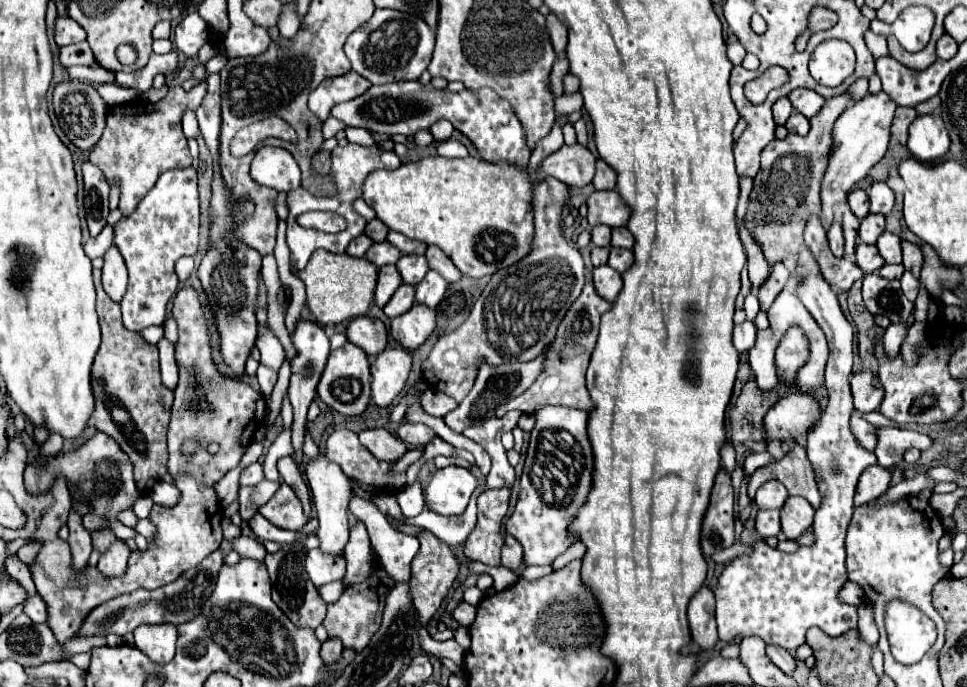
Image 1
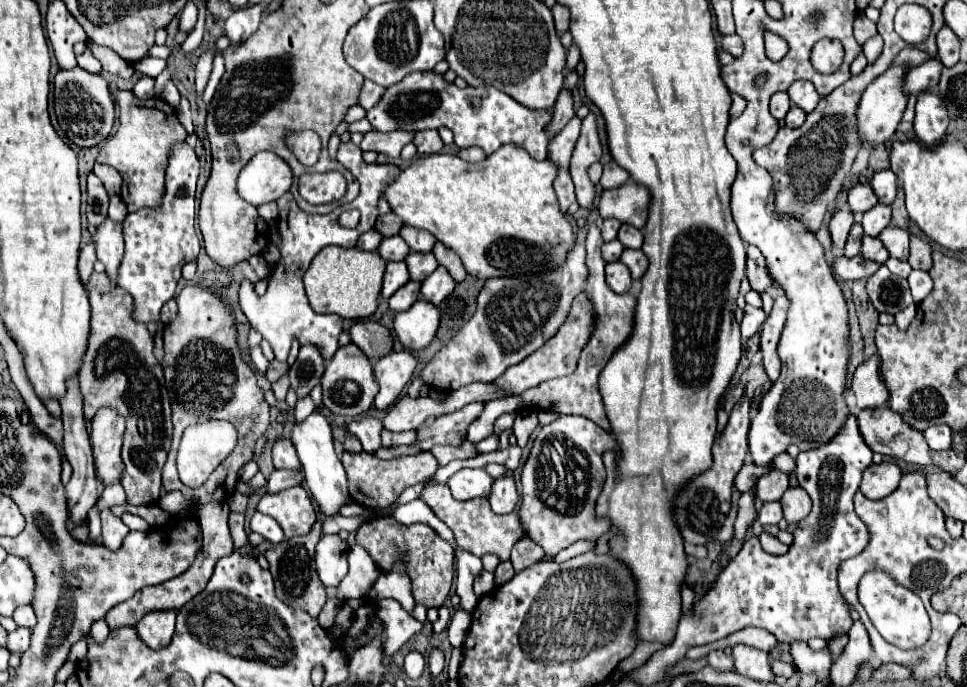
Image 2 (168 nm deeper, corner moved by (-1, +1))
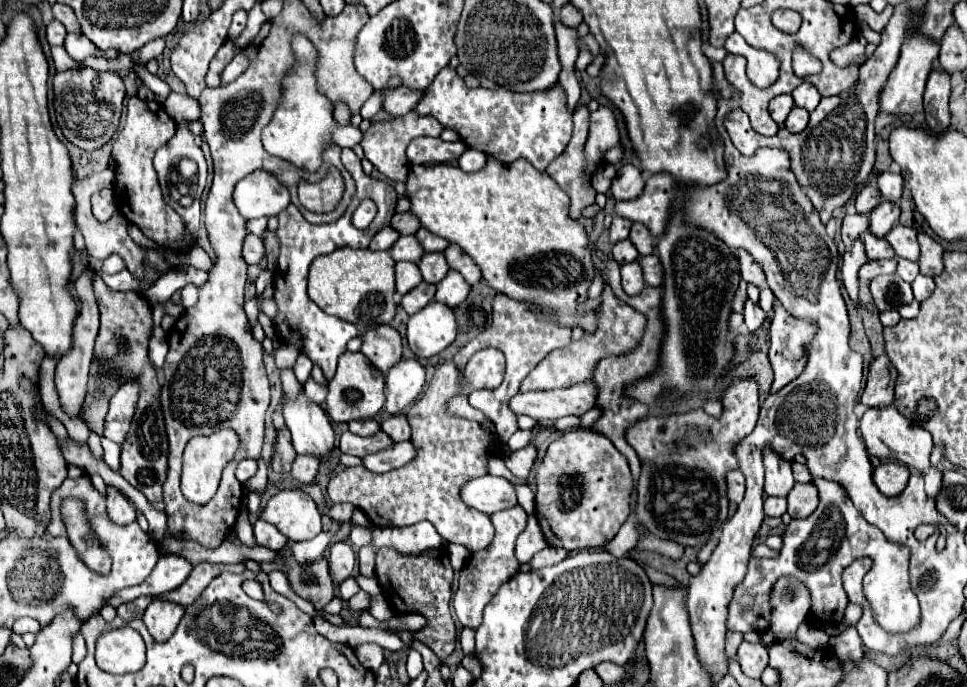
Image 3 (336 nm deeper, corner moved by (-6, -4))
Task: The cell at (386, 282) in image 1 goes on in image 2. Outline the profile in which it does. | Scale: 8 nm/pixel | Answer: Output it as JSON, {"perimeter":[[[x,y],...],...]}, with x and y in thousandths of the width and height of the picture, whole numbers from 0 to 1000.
{"perimeter":[[[401,381],[399,384],[399,399],[397,399],[395,431],[397,434],[403,434],[422,408],[424,408],[424,399],[422,399],[422,390],[420,390],[418,381]]]}

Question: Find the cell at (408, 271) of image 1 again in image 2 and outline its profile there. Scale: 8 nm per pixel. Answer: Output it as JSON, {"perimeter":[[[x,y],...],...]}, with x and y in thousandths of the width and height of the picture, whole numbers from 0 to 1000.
{"perimeter":[[[424,367],[418,381],[422,384],[424,405],[430,408],[430,410],[436,410],[438,405],[443,405],[453,387],[447,367]]]}

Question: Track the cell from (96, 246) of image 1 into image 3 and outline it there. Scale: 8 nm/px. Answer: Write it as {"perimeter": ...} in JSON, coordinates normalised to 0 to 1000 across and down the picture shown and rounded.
{"perimeter":[[[96,389],[88,392],[84,397],[84,403],[78,409],[78,424],[80,424],[82,438],[84,438],[84,456],[82,456],[78,479],[75,479],[75,508],[61,523],[59,537],[57,537],[57,563],[59,563],[59,572],[61,572],[63,595],[75,610],[84,607],[86,584],[88,584],[88,575],[90,575],[90,557],[92,557],[92,540],[94,540],[94,523],[96,523],[96,502],[98,502],[98,491],[100,491],[100,482],[102,482],[102,453],[100,453],[100,438],[98,438],[98,426],[96,426],[94,397],[98,397]]]}

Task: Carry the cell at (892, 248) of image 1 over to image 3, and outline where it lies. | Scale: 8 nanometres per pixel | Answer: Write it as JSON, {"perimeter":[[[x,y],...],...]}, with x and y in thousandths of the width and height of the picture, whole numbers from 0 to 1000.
{"perimeter":[[[926,328],[917,345],[915,345],[921,360],[926,362],[928,374],[948,380],[950,377],[950,354],[948,354],[948,336],[936,328]]]}

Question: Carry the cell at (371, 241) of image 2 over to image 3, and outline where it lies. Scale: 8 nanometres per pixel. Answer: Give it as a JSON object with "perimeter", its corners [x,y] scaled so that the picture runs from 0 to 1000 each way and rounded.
{"perimeter":[[[396,330],[396,333],[386,345],[386,351],[382,354],[382,362],[384,362],[384,365],[398,365],[398,362],[402,362],[411,348],[413,348],[413,342],[408,339],[408,333]]]}

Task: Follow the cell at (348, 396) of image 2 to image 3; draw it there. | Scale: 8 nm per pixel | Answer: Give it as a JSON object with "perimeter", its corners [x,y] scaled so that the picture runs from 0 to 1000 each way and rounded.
{"perimeter":[[[357,511],[351,520],[351,534],[346,549],[338,560],[338,581],[336,581],[336,598],[344,613],[365,613],[375,607],[386,607],[394,598],[398,587],[398,555],[396,543],[382,528],[382,523],[375,514],[363,514]]]}

